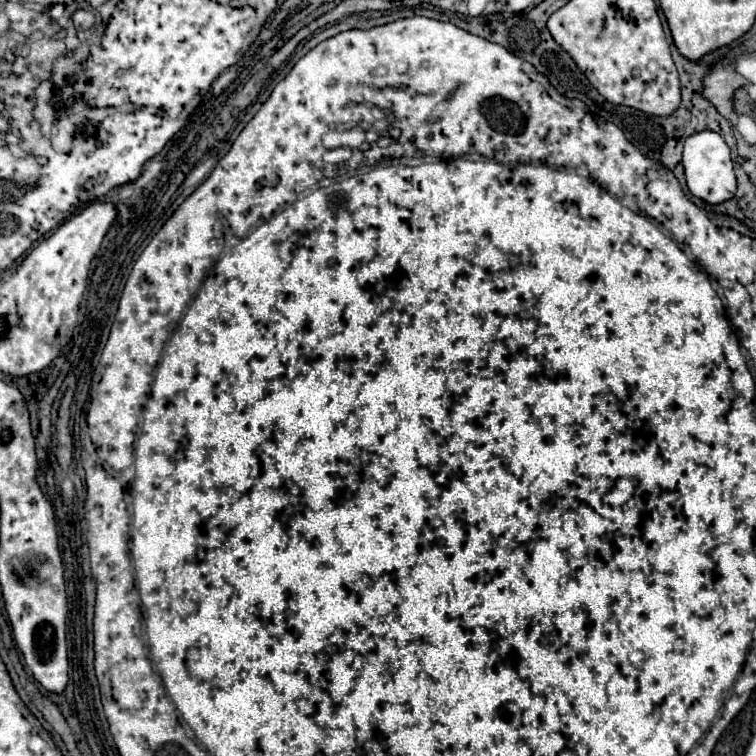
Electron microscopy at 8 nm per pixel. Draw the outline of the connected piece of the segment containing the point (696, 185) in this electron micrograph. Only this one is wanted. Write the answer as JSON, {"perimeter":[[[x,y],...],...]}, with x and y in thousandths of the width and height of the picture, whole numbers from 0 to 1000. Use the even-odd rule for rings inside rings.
{"perimeter":[[[923,173],[913,179],[905,189],[905,205],[902,205],[905,226],[907,226],[907,242],[918,261],[931,263],[934,269],[955,269],[960,263],[968,263],[974,255],[974,231],[968,224],[966,197],[960,187],[944,176],[944,173]]]}

